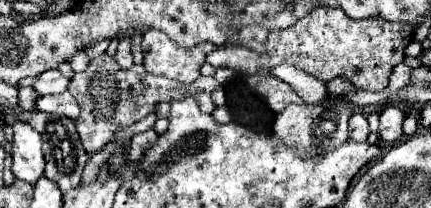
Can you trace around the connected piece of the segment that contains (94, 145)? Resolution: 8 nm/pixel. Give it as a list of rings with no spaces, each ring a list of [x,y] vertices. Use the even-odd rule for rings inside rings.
[[[104,53],[92,59],[92,63],[84,73],[76,73],[72,77],[68,91],[74,95],[74,99],[80,105],[80,117],[76,119],[76,129],[80,133],[82,145],[88,155],[94,155],[102,151],[102,147],[120,127],[128,127],[138,119],[146,117],[148,113],[156,111],[158,103],[168,101],[168,95],[170,95],[170,101],[182,101],[202,91],[212,93],[218,87],[220,83],[214,77],[198,77],[190,85],[180,85],[176,81],[168,81],[166,77],[154,77],[146,73],[142,65],[132,65],[128,71],[122,71],[114,61],[114,57]]]

